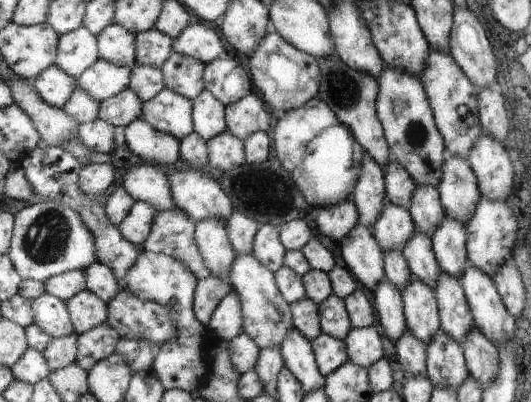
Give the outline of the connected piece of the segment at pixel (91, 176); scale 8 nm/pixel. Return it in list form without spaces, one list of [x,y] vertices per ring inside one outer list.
[[[113,163],[84,165],[80,178],[83,190],[92,196],[109,190],[113,184],[117,184],[119,181],[121,181],[121,175]]]

